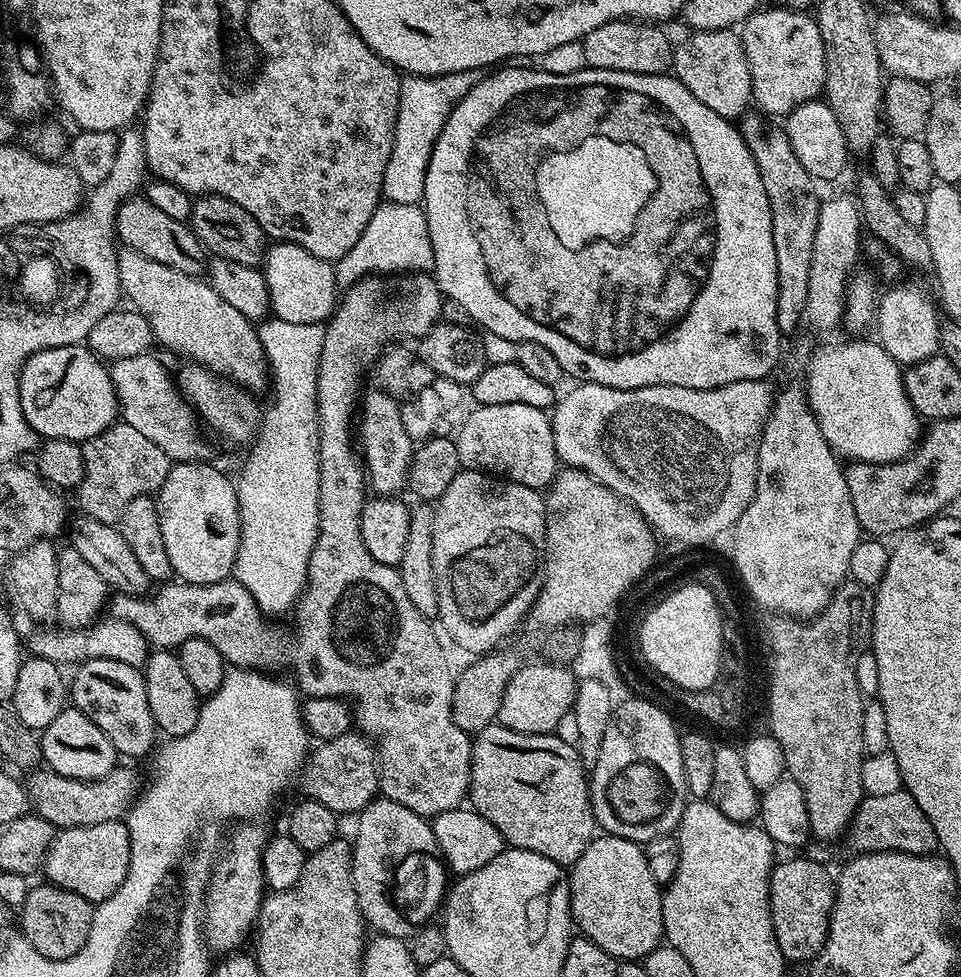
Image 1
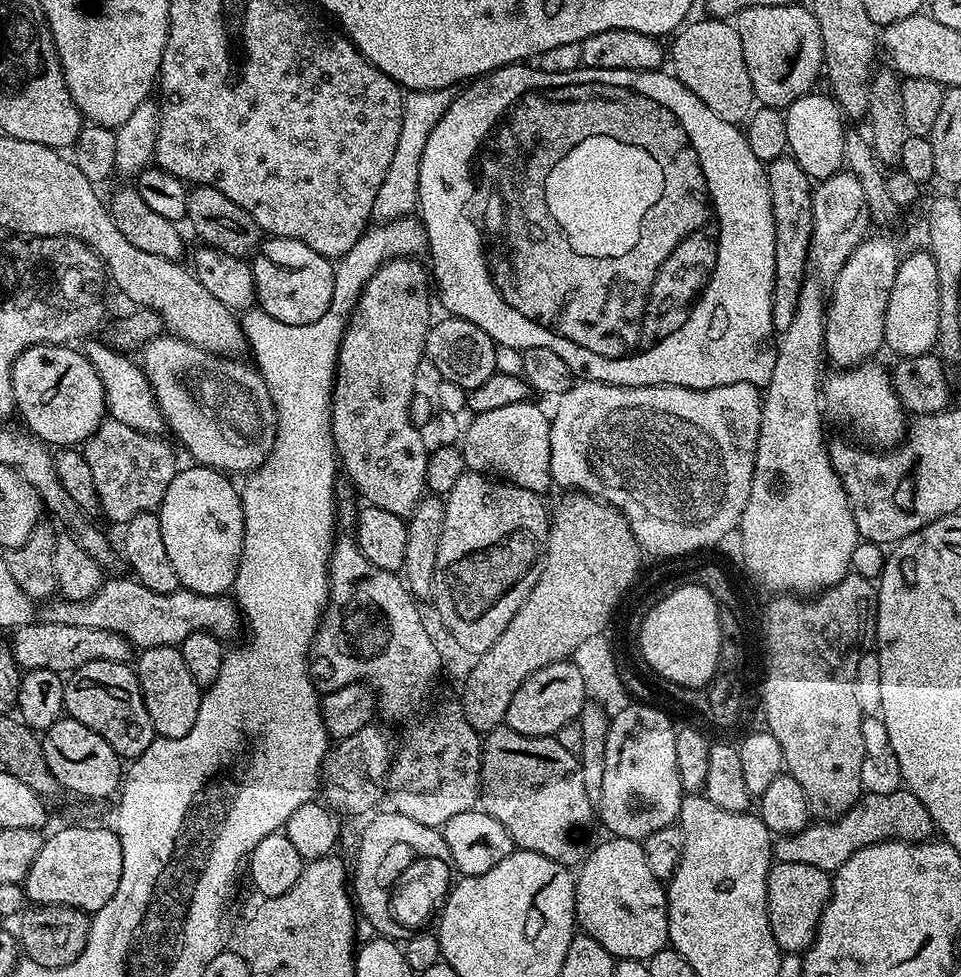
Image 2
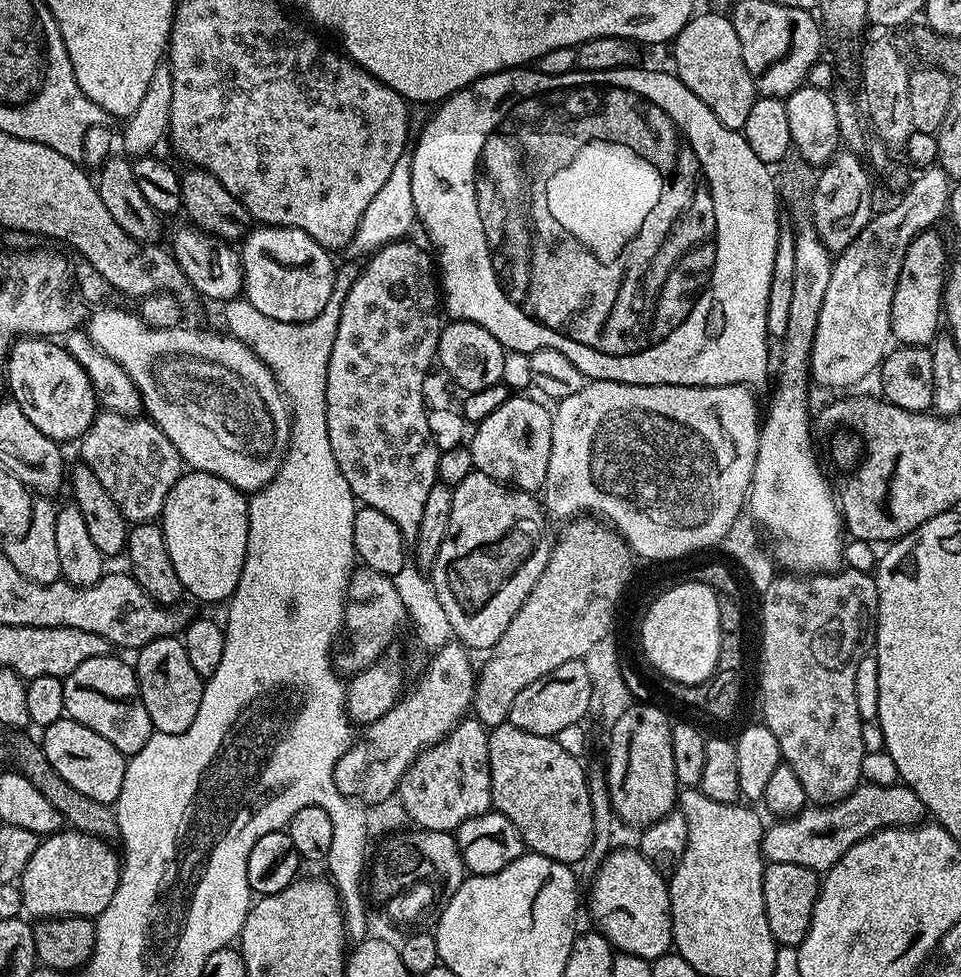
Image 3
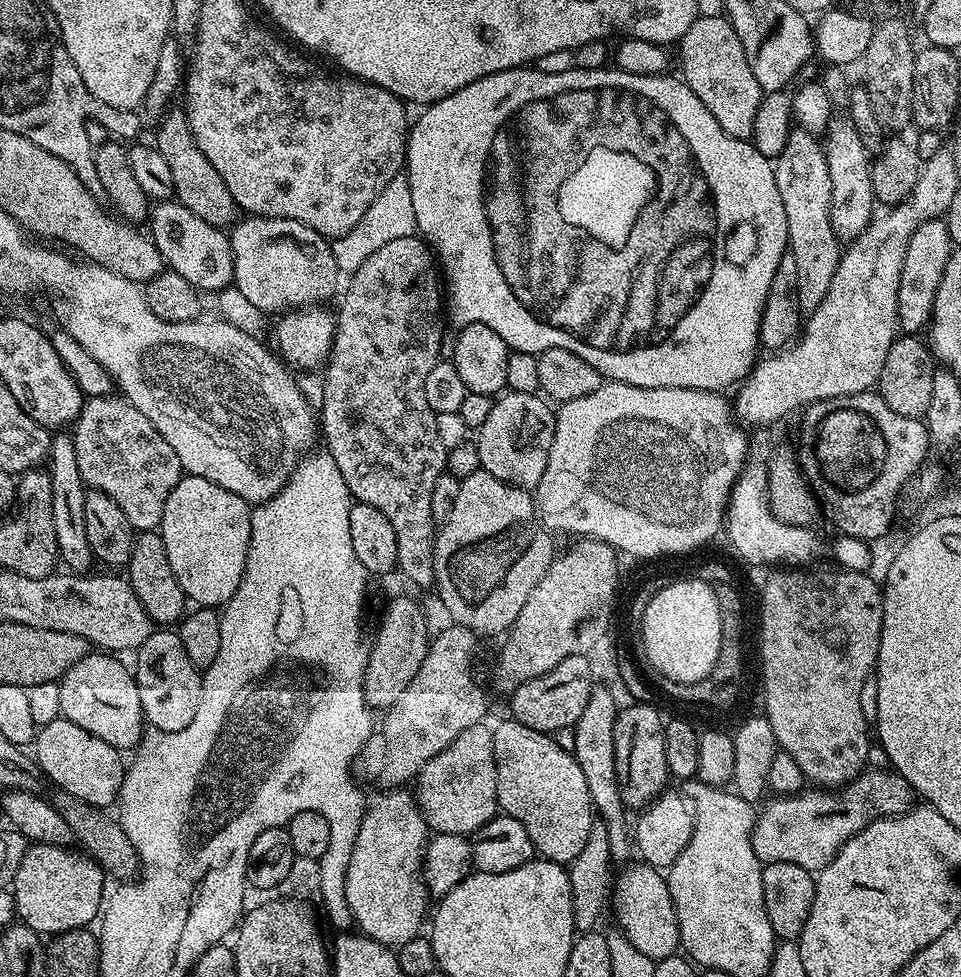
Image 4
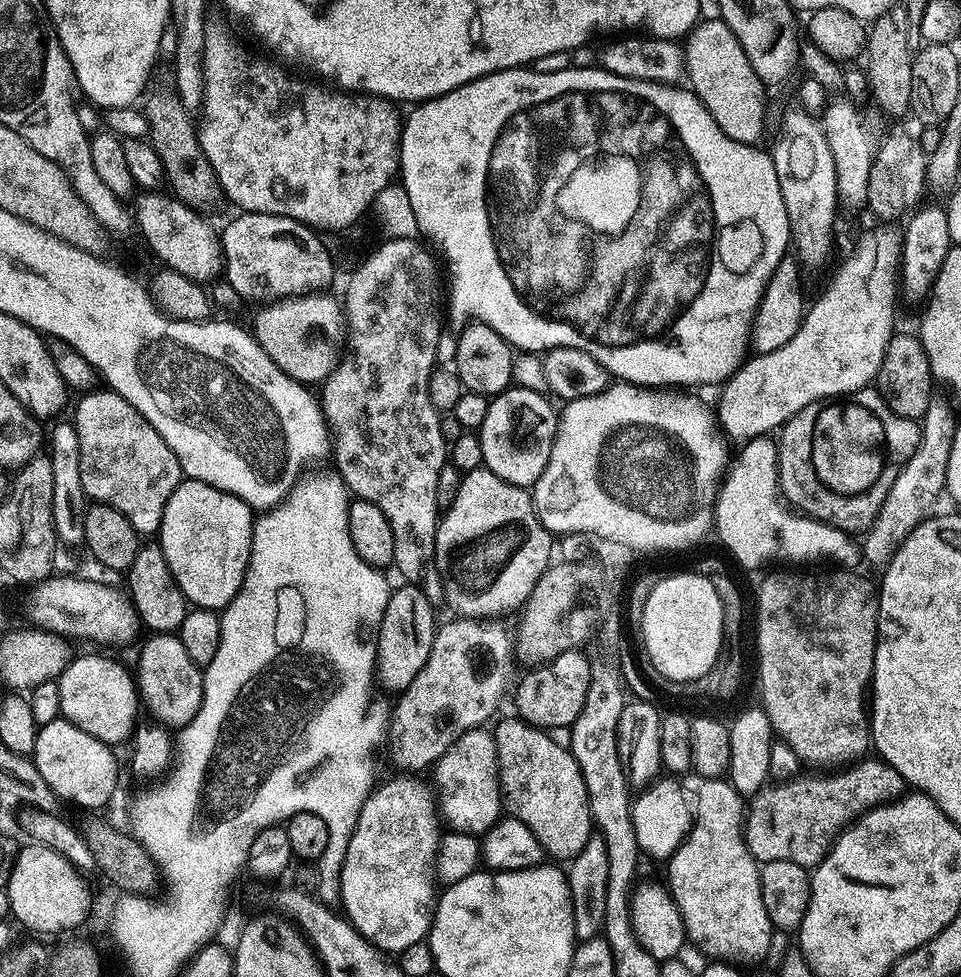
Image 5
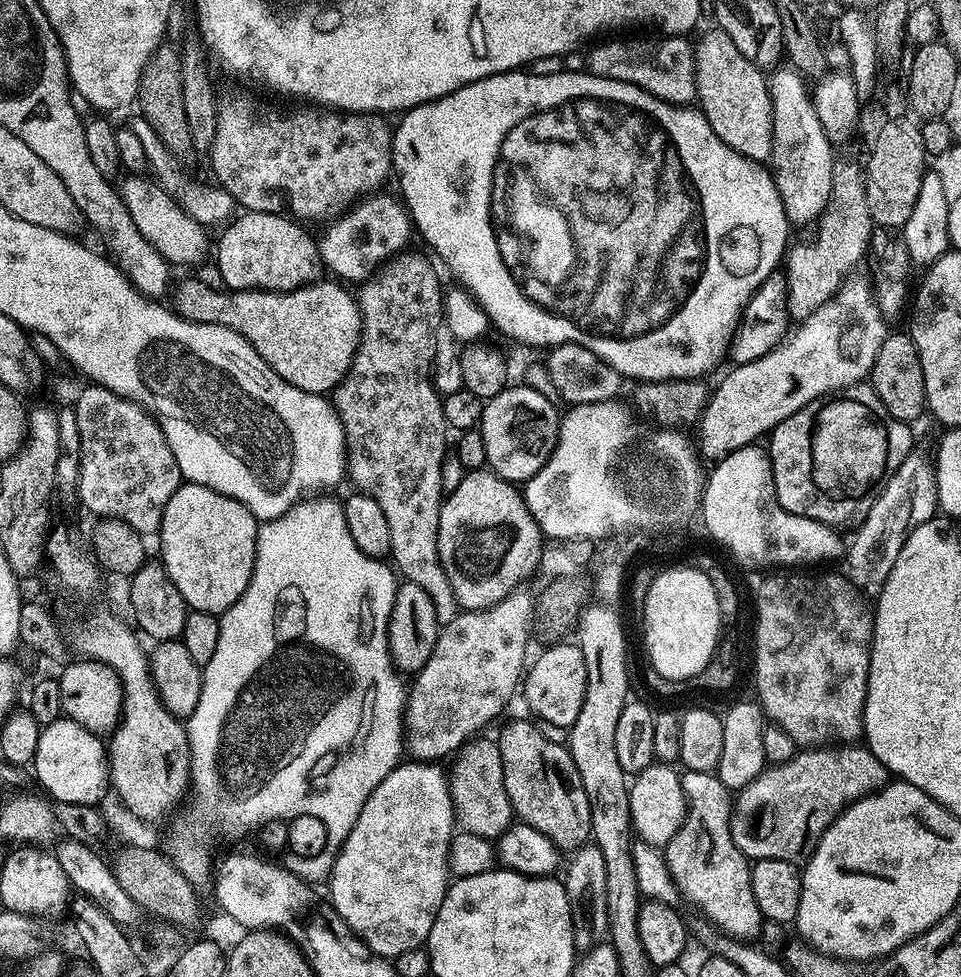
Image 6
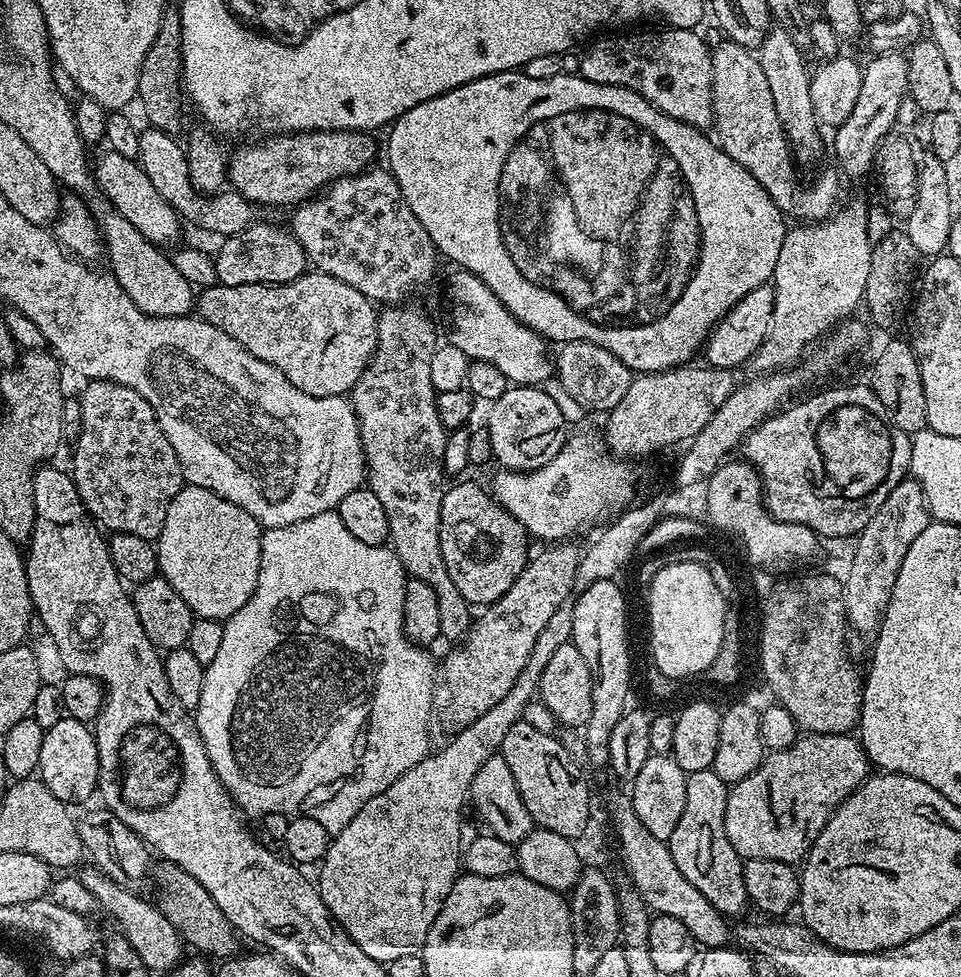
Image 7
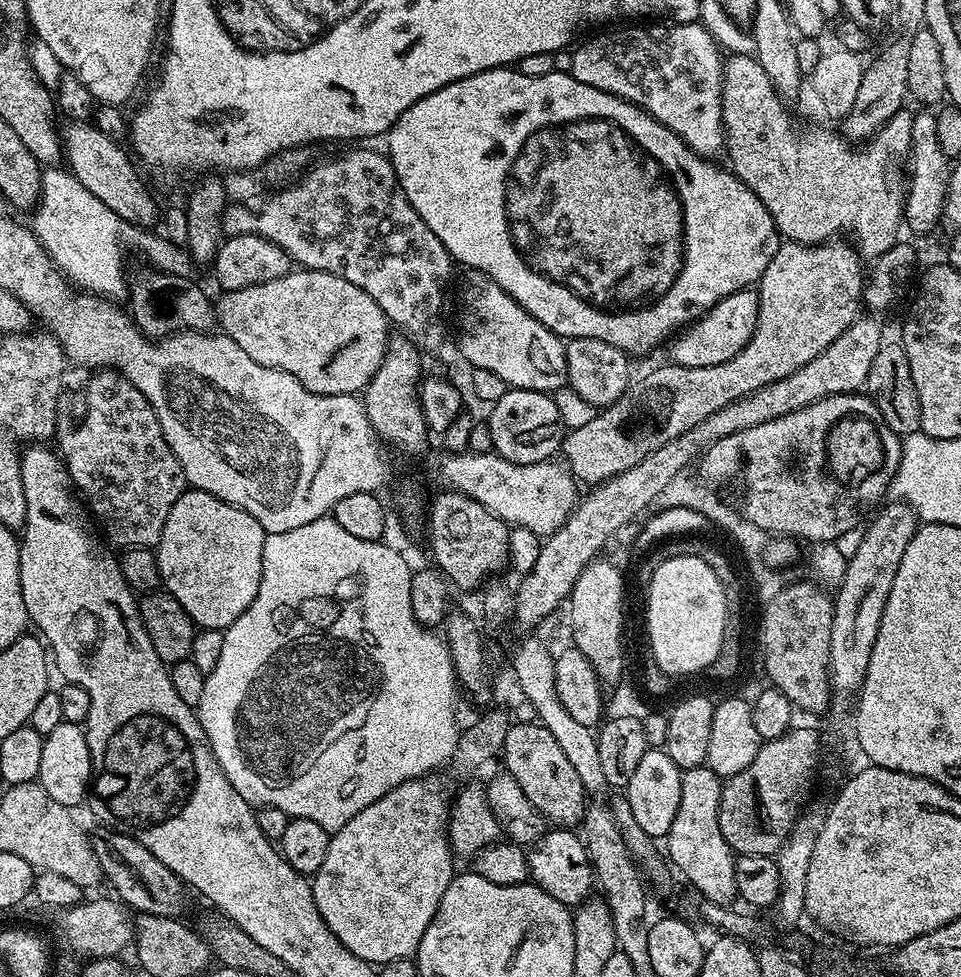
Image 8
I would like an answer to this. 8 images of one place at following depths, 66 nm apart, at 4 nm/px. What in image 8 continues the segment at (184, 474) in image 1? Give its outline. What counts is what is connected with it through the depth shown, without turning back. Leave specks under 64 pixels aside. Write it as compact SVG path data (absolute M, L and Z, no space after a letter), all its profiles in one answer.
M186 490L170 506L162 538L156 545L156 565L166 591L178 598L182 610L201 628L228 628L254 602L262 578L266 533L246 510L205 492Z

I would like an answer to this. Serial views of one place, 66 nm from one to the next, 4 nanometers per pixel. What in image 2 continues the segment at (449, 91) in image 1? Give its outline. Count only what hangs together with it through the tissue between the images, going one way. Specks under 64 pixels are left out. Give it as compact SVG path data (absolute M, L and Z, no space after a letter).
M432 91L424 93L409 93L404 99L404 112L402 118L402 131L398 136L398 147L394 150L394 161L382 182L381 189L374 200L372 207L373 219L379 223L387 223L403 219L413 213L418 206L418 166L421 164L422 151L425 149L426 141L430 131L437 125L452 104L451 91Z

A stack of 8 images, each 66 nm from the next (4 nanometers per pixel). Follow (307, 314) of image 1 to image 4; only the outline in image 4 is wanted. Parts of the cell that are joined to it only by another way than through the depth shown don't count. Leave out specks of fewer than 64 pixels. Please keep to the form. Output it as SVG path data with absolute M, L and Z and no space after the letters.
M253 215L244 219L230 232L234 258L232 278L243 296L265 314L323 305L324 299L335 290L338 277L333 245L297 220Z

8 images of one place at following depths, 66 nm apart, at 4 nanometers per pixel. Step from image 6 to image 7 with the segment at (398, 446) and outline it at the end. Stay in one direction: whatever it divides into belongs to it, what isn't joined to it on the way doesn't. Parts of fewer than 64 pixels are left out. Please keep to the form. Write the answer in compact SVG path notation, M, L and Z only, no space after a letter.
M412 302L385 307L376 318L376 349L368 359L366 370L362 370L362 378L358 378L358 382L352 387L350 403L360 431L367 487L372 488L378 502L382 502L382 510L386 510L386 522L390 522L390 547L411 579L426 582L426 586L430 586L430 590L438 594L438 630L441 637L445 641L459 642L472 628L474 612L468 600L462 598L458 586L454 586L454 581L450 579L442 562L440 511L446 491L446 430L438 418L437 392L430 380L431 356L435 354L437 347L436 328L422 309L415 308Z

